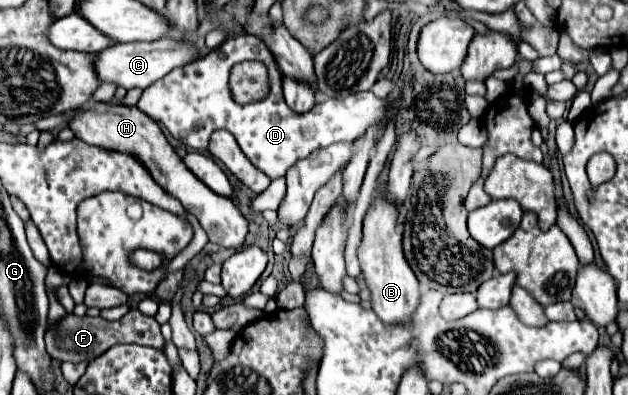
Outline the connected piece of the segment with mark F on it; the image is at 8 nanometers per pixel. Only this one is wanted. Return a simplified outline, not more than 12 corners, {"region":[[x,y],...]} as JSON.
{"region":[[155,317],[65,319],[47,329],[51,359],[93,361],[117,343],[165,345]]}

